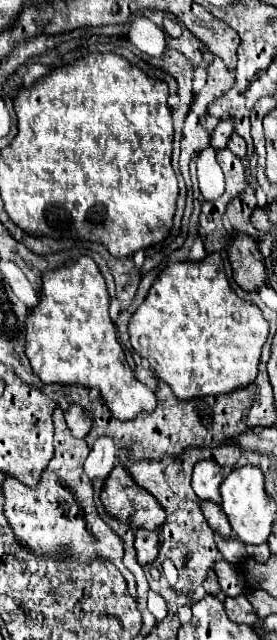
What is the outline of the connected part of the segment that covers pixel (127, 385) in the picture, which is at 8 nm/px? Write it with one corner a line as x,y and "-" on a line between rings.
81,256
77,262
47,270
43,274
39,304
29,312
25,352
35,376
39,376
43,384
99,388
111,414
127,422
141,412
153,412
157,396
135,378
125,362
115,324
109,318
109,305
105,280
93,258

